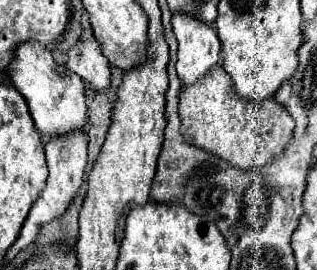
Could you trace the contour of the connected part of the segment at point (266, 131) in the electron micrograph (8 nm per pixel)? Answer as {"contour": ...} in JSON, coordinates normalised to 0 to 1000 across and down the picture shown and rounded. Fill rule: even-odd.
{"contour":[[[697,244],[672,252],[647,296],[609,311],[609,326],[577,326],[565,348],[565,437],[571,504],[590,533],[640,548],[754,622],[785,637],[804,615],[836,615],[880,585],[912,541],[931,481],[931,452],[912,415],[868,370],[836,370],[836,385],[785,385],[735,341],[722,274]]]}

